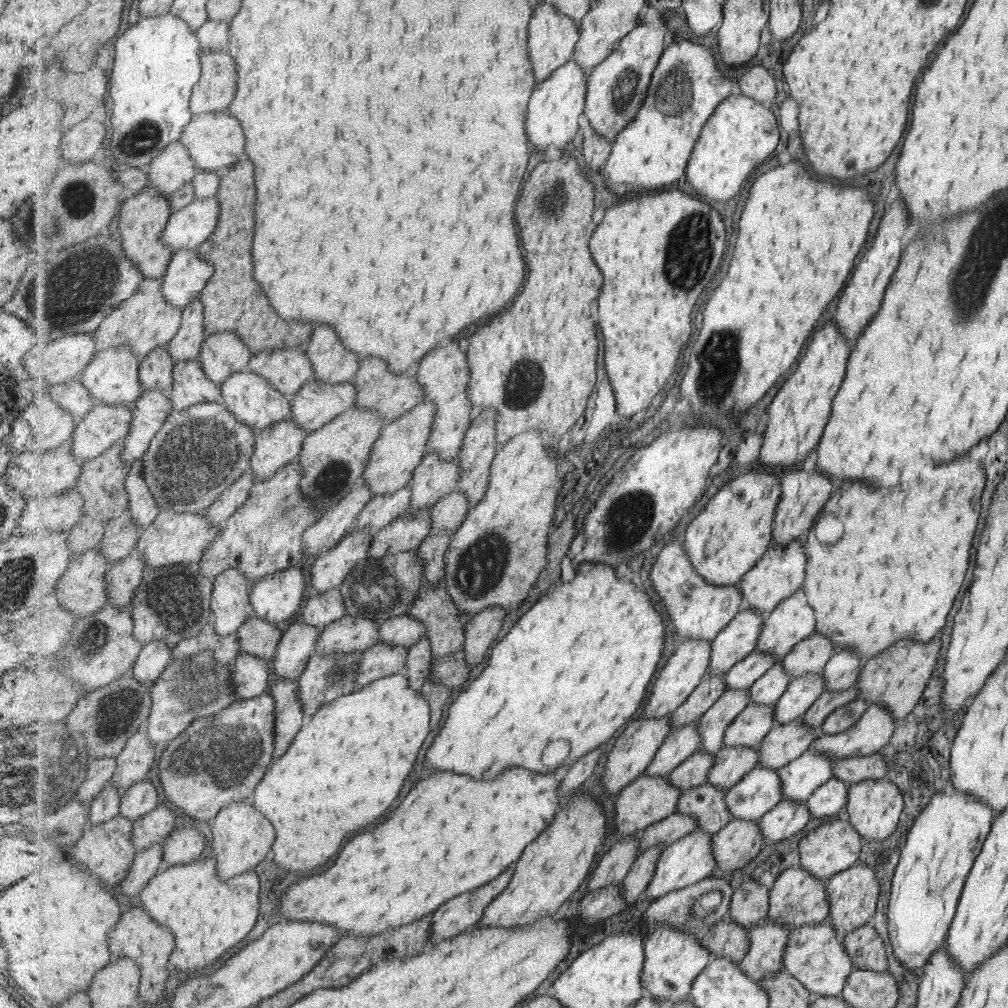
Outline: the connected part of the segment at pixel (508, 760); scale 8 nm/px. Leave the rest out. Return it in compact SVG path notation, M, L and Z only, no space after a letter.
M583 562L575 574L575 578L569 583L560 583L560 586L552 587L546 595L539 597L536 603L516 622L513 629L504 636L492 649L488 665L482 670L482 673L470 683L458 697L451 703L448 708L448 716L445 721L445 728L441 730L441 734L437 736L437 740L432 742L426 752L427 756L427 772L435 772L435 770L449 770L449 772L457 772L457 774L469 774L477 780L495 780L497 776L501 776L505 770L509 768L529 768L533 772L541 772L547 774L547 766L543 766L543 754L545 748L551 742L559 742L565 740L570 745L570 752L564 760L563 764L575 764L579 758L583 758L593 749L603 746L607 740L611 740L615 736L615 732L619 728L623 728L625 724L629 724L631 718L639 712L639 708L643 706L643 700L649 692L651 680L657 674L659 668L659 660L663 658L663 650L665 650L665 634L667 634L667 624L661 616L661 611L655 611L655 603L649 594L644 592L641 587L637 587L632 581L623 582L617 572L609 566L599 564L587 564Z

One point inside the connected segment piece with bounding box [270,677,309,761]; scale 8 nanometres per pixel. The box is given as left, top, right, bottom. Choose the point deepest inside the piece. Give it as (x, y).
(291, 714)

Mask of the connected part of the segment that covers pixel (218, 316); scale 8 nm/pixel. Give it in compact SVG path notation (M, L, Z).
M244 157L222 177L217 194L221 203L220 219L216 231L199 247L201 258L215 265L215 274L199 297L205 305L207 337L223 331L239 333L252 355L265 350L281 350L286 345L306 345L316 327L305 321L284 319L254 277L253 238L258 216L255 170L251 158Z

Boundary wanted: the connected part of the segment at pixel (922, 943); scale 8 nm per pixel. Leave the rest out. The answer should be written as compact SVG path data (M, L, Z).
M950 787L935 794L925 812L913 822L905 846L899 848L887 908L887 934L901 967L919 976L928 958L946 945L962 886L990 833L992 821L990 808L982 800Z

